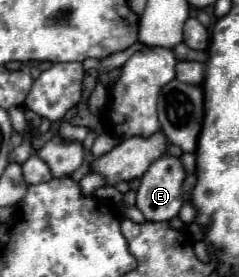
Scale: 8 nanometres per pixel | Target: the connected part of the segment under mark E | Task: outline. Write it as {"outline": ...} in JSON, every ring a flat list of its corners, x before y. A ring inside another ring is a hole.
{"outline":[[162,155,150,165,142,177,136,197,136,207,142,211,146,221,170,221,178,215,180,207,184,205,184,179,186,169,178,157]]}

